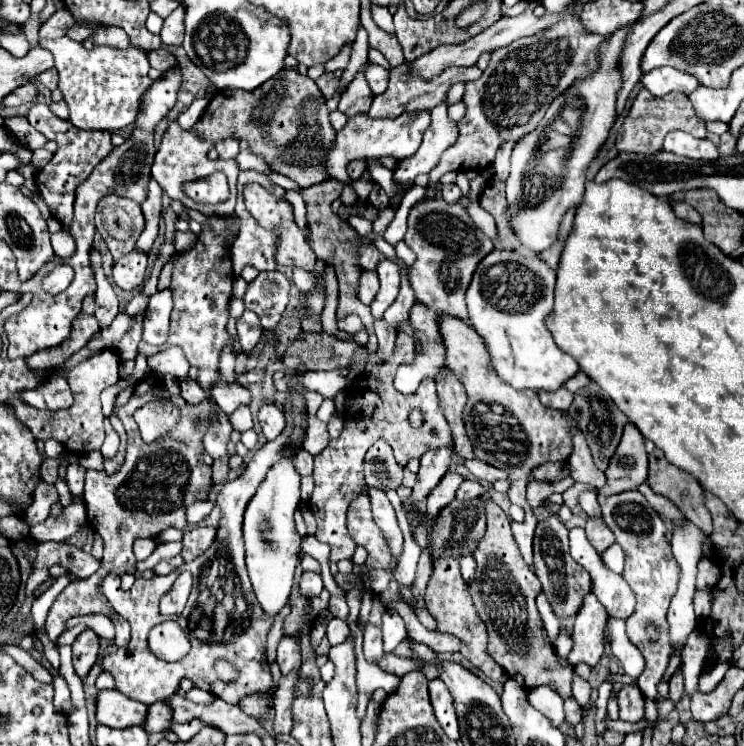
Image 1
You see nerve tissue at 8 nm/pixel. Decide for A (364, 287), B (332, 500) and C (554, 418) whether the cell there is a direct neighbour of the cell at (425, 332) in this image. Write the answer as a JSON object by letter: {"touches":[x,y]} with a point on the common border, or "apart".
{"A":"apart","B":{"touches":[414,391]},"C":{"touches":[442,342]}}

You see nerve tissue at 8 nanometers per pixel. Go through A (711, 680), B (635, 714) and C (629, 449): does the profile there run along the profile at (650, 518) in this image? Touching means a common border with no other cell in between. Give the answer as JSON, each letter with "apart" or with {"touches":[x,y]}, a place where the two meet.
{"A":"apart","B":{"touches":[640,690]},"C":{"touches":[617,493]}}

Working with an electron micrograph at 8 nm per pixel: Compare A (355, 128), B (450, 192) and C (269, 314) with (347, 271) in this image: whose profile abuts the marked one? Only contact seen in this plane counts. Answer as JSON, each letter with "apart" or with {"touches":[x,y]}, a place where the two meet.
{"A":{"touches":[340,182]},"B":"apart","C":"apart"}

